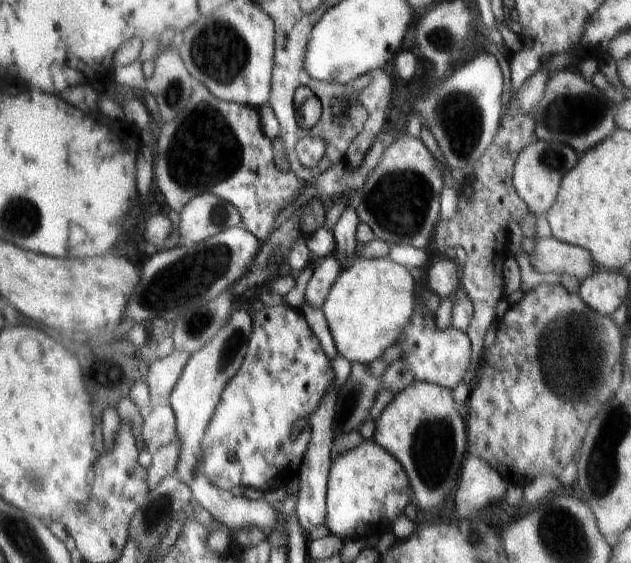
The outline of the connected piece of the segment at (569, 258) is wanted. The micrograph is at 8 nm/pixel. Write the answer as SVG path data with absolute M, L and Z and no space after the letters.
M537 236L534 243L535 251L530 255L530 262L537 272L556 272L562 276L569 274L581 281L598 269L592 254L583 247L557 240L555 237Z

